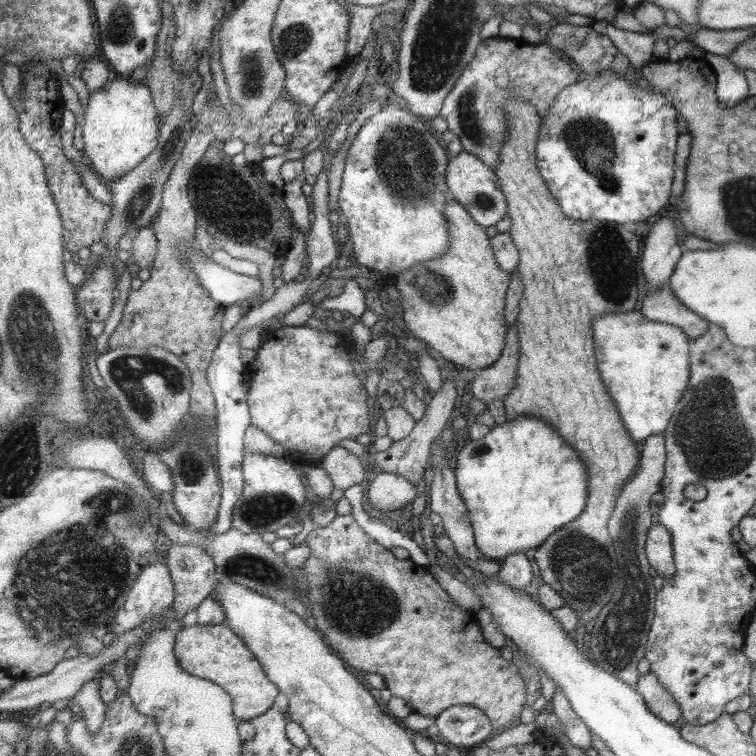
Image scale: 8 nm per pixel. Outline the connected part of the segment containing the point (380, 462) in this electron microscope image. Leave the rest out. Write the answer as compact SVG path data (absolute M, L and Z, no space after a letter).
M454 377L443 379L443 384L439 387L439 390L433 394L429 400L429 404L424 407L421 416L417 417L417 424L413 427L411 434L408 434L401 440L392 442L387 450L375 452L373 455L373 466L376 470L403 475L405 480L409 481L411 485L417 485L425 470L425 463L428 460L431 442L443 430L447 418L451 416L456 395L453 379Z

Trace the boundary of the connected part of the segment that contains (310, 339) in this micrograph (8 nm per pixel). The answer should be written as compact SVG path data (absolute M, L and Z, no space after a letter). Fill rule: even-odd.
M305 325L279 328L271 340L259 346L255 359L244 366L243 377L249 386L246 403L250 425L259 428L273 442L281 444L284 454L301 454L307 458L321 459L340 440L355 440L359 434L372 430L363 382L355 376L347 358L347 350L343 344L339 344L339 336L331 336L331 332Z

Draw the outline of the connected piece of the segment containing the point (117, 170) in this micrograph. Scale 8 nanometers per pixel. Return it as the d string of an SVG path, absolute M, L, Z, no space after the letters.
M113 80L91 93L87 103L81 126L82 150L93 166L92 172L102 182L116 181L149 156L159 141L159 118L151 104L149 90L127 80Z

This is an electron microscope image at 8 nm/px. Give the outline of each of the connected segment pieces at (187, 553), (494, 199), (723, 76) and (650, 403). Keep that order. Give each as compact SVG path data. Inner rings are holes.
M187 543L183 546L173 545L169 547L167 553L167 566L170 571L172 583L175 587L175 598L172 603L174 614L176 615L173 629L183 627L181 619L186 613L193 611L205 598L216 588L218 584L215 574L215 564L203 547Z
M462 151L449 161L445 182L455 201L465 208L472 220L481 228L493 226L503 219L508 210L505 196L501 192L499 180L493 167L485 165L480 159Z
M705 53L703 59L711 67L716 79L715 95L718 106L728 110L748 98L745 76L725 58Z
M640 311L597 315L593 317L592 332L593 338L597 338L597 370L601 370L601 378L605 378L609 394L613 394L617 410L621 410L621 422L625 422L629 438L633 438L633 442L642 442L647 437L662 434L668 426L671 412L676 408L677 401L684 396L688 386L691 373L691 340L677 326L650 321Z

